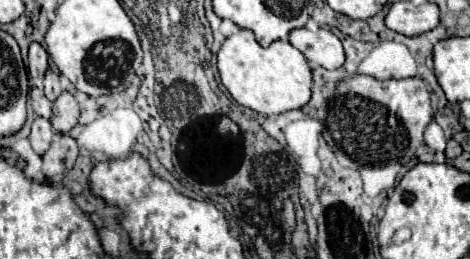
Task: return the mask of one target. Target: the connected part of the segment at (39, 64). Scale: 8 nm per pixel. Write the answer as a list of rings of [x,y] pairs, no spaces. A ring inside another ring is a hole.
[[[32,42],[28,52],[28,72],[32,78],[42,78],[46,70],[48,70],[48,54],[40,44]]]

